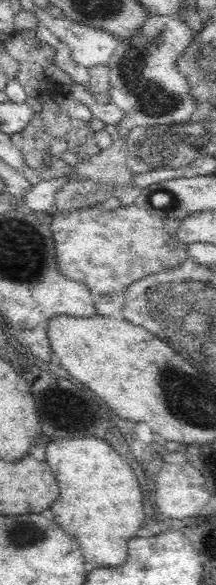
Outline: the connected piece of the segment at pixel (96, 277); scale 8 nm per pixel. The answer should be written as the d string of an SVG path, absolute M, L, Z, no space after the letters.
M132 205L123 206L112 210L98 209L97 207L77 208L75 210L52 209L45 219L50 229L55 243L55 261L59 273L69 278L77 280L83 285L87 284L87 289L95 298L101 295L123 295L125 289L134 282L169 269L175 269L189 257L183 248L169 248L167 246L167 236L163 229L163 220L155 215L149 214L144 208Z

